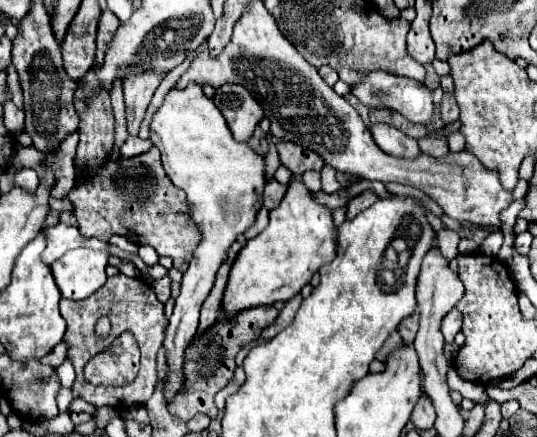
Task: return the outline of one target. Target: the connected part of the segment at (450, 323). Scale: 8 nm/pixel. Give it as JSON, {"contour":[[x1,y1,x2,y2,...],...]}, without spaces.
{"contour":[[453,308,453,310,449,310,449,312,445,314,445,318,443,318,443,322,441,322,441,332,443,332,447,344,453,342,455,334,461,330,461,324,463,324,463,316,461,316,461,312,459,312,457,308]]}

